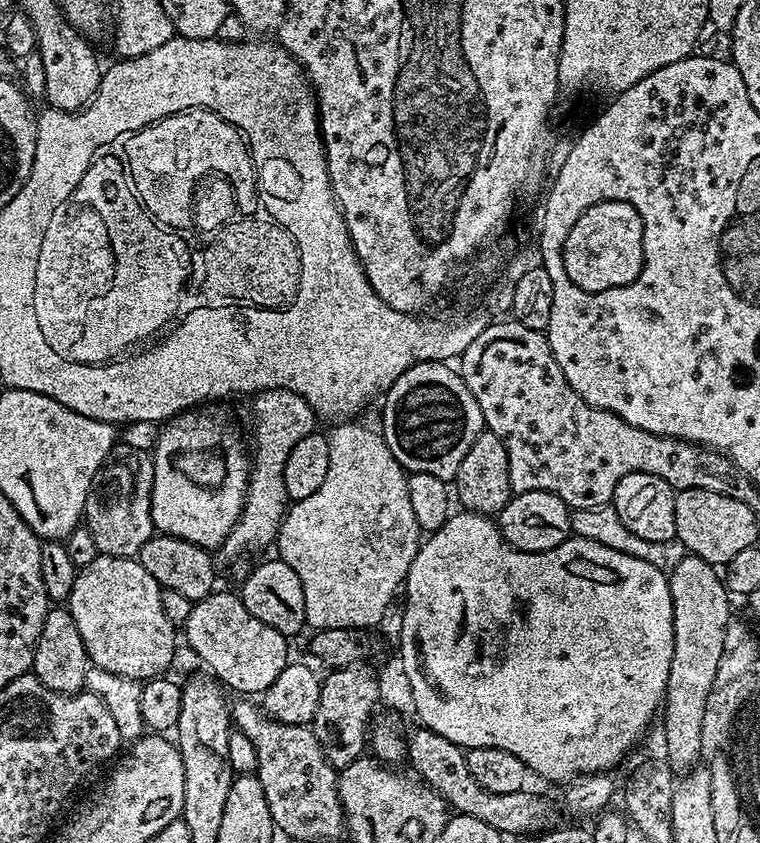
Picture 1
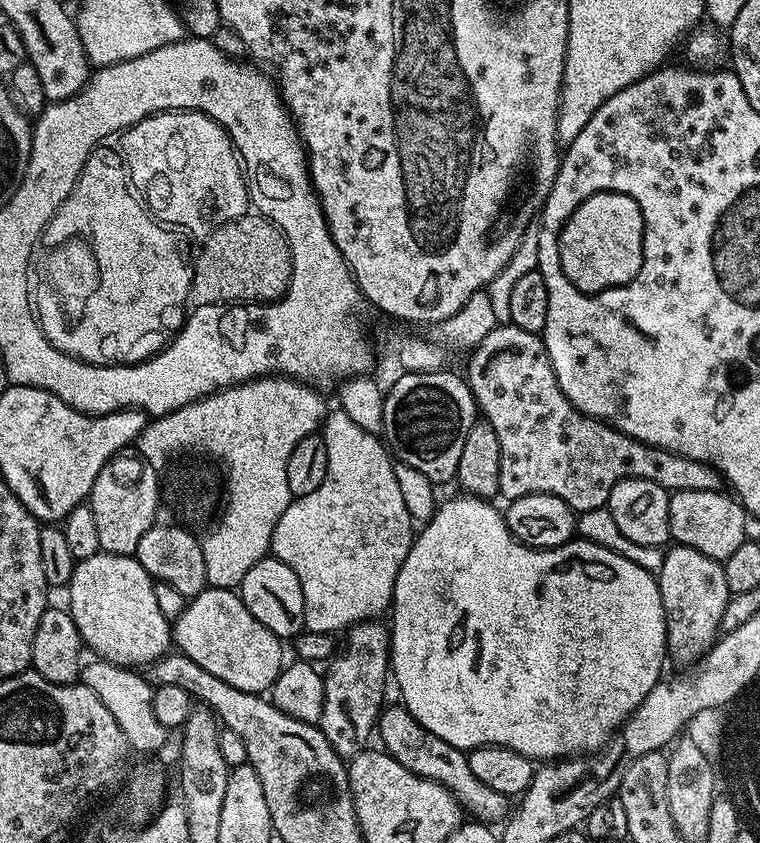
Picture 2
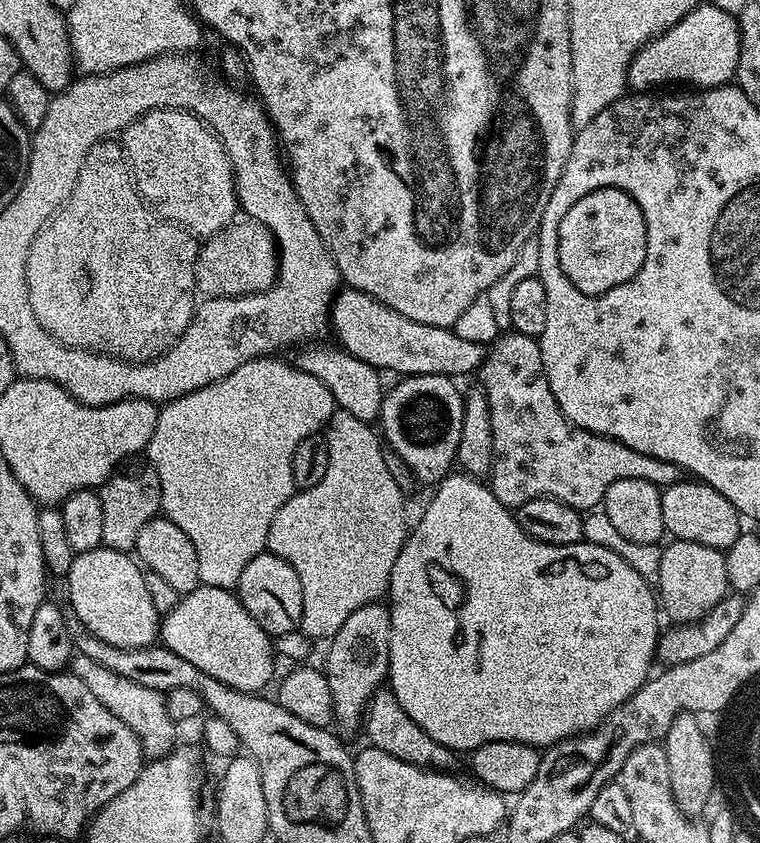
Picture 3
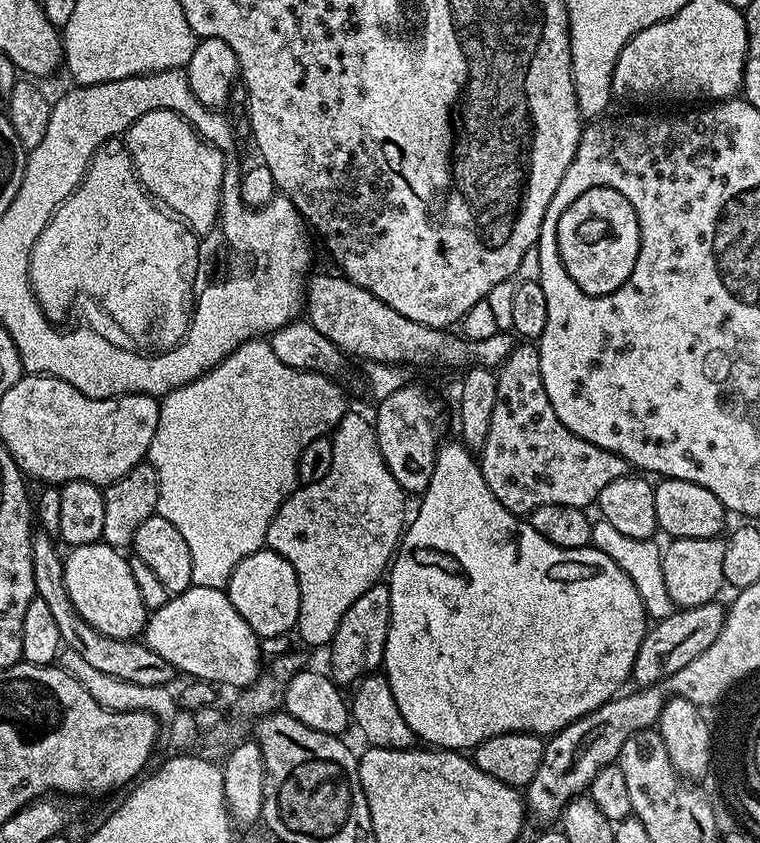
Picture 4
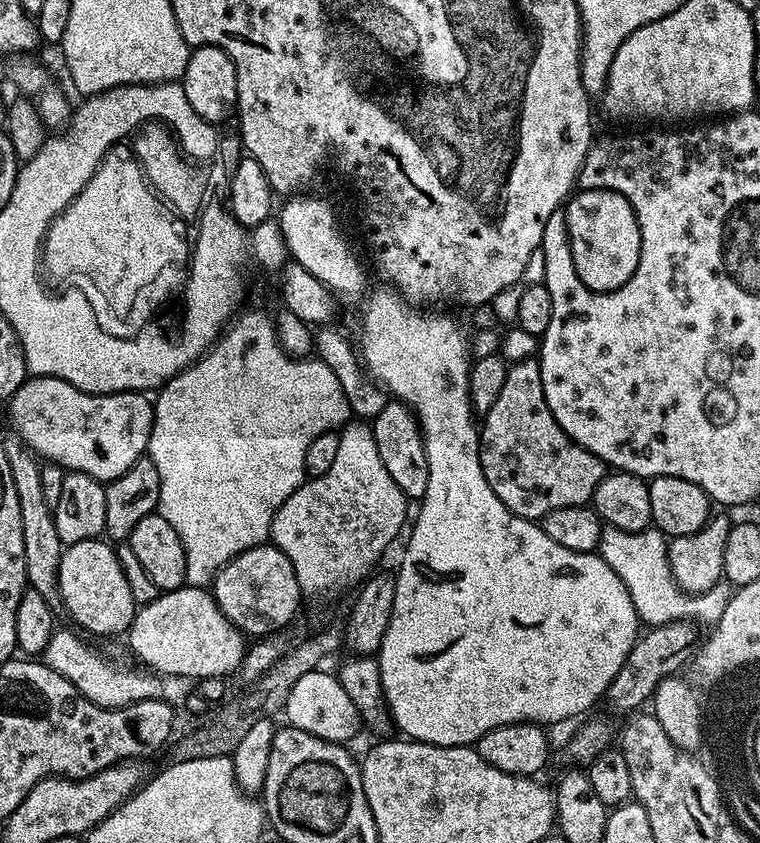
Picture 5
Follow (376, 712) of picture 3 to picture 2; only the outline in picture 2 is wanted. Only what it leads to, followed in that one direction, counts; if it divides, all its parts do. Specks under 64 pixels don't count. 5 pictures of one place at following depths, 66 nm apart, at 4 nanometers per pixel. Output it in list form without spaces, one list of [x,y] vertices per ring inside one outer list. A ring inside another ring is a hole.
[[[389,703],[379,715],[378,738],[382,743],[383,751],[389,752],[395,760],[402,762],[406,770],[410,770],[416,776],[421,776],[427,780],[438,782],[446,790],[450,790],[452,797],[458,801],[461,809],[468,812],[473,821],[483,822],[489,826],[503,821],[510,812],[509,797],[498,794],[491,786],[486,786],[486,782],[480,781],[470,770],[465,749],[458,746],[450,746],[450,742],[442,742],[438,734],[430,734],[408,713],[403,703]]]

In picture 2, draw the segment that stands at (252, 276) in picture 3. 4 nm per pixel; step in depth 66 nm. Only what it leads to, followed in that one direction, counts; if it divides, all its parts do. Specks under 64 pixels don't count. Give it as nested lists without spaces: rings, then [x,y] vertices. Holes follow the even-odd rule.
[[[249,214],[213,229],[199,249],[202,258],[196,278],[196,300],[224,298],[274,298],[290,282],[293,260],[285,234],[266,216]]]

